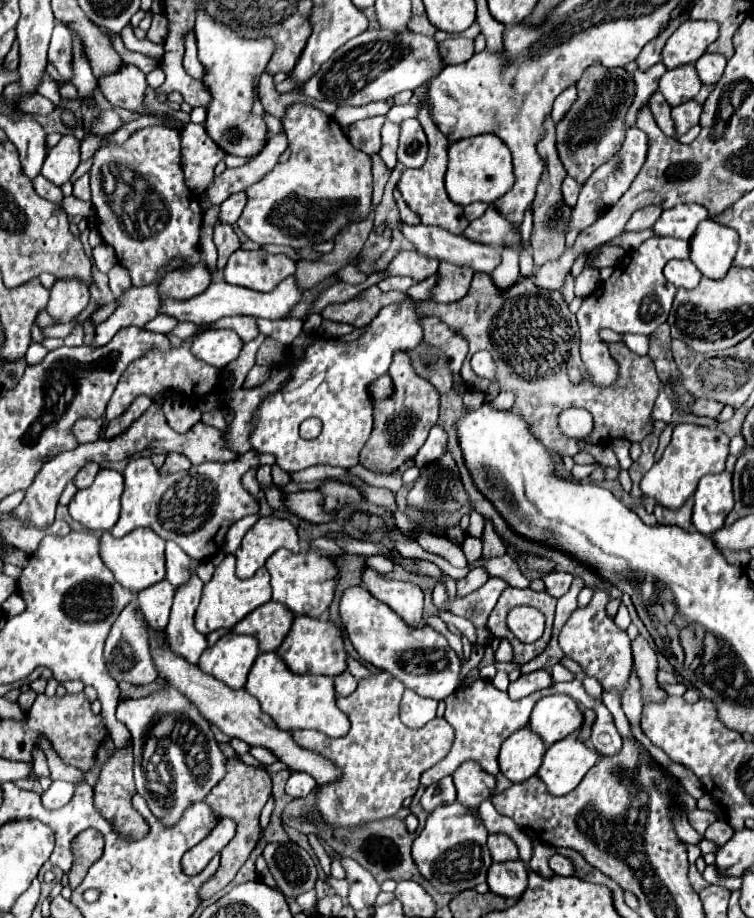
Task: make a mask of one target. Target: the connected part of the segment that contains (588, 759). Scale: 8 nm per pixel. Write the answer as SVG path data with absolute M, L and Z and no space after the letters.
M569 736L547 748L537 776L545 782L553 796L565 796L577 788L597 760L599 756L591 748L587 748L575 736Z

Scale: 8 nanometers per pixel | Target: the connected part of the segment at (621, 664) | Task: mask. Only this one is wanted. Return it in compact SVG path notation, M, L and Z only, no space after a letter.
M605 588L593 590L593 598L587 606L577 608L569 620L565 622L561 634L559 634L559 646L565 654L565 658L575 660L585 676L591 676L599 680L605 692L617 692L619 698L623 698L631 670L633 670L633 656L631 656L631 640L625 630L621 630L615 624L613 616L607 616L607 604L611 602L611 594Z

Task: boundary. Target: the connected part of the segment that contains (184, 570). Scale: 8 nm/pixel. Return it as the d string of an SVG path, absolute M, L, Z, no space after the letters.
M173 542L165 544L165 568L167 568L167 580L177 588L177 584L185 584L189 578L191 558Z

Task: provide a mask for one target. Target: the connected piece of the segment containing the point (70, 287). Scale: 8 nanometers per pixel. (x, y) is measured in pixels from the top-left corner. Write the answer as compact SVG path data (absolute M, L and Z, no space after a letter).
M65 278L53 284L47 312L53 324L59 326L75 320L87 306L87 302L89 302L89 288L73 278Z

